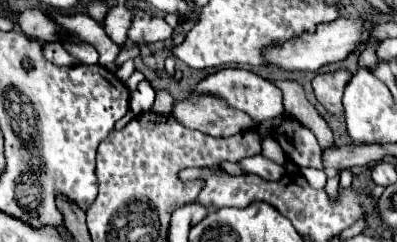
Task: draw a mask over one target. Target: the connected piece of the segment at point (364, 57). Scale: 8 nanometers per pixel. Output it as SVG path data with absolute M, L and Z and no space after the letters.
M369 42L369 44L363 48L363 52L359 54L359 64L361 64L361 66L365 66L369 72L373 72L373 70L377 68L379 58L377 58L377 54L375 54L375 50L373 50L373 44L371 44L371 42Z

